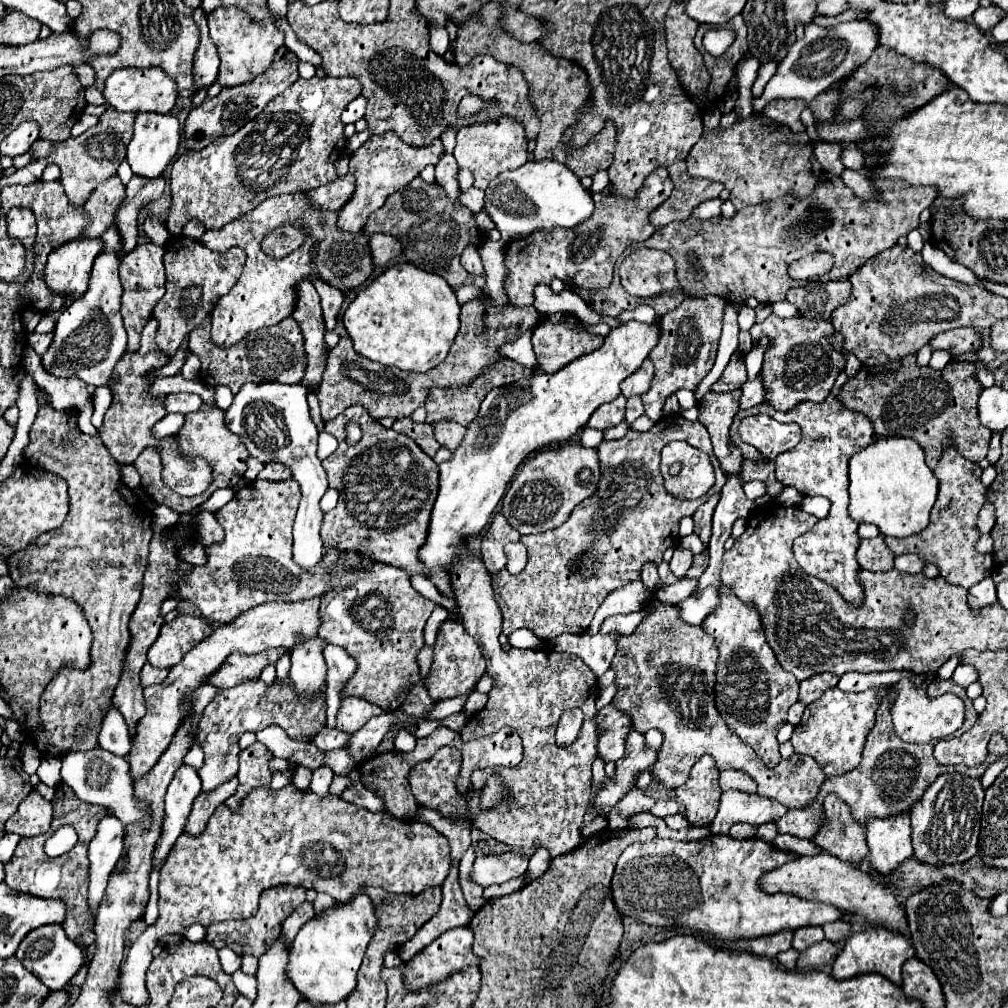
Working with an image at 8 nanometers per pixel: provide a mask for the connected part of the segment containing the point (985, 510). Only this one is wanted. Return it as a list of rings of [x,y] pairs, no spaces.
[[[985,502],[979,512],[979,532],[989,534],[993,530],[993,524],[995,524],[995,508],[991,506],[991,502]]]

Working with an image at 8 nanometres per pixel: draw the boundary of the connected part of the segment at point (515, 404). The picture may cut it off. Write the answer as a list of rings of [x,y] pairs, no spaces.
[[[629,320],[623,326],[613,328],[599,350],[573,360],[563,370],[559,370],[555,374],[535,372],[529,380],[519,380],[519,382],[495,388],[485,396],[475,422],[471,422],[467,426],[467,432],[465,432],[463,442],[459,444],[459,450],[455,450],[447,462],[439,464],[439,494],[437,494],[435,506],[431,510],[431,528],[427,530],[427,542],[419,550],[419,560],[423,562],[423,566],[429,574],[435,570],[445,570],[445,572],[453,570],[459,546],[469,542],[471,538],[475,538],[487,526],[487,522],[489,522],[495,506],[503,498],[507,484],[513,478],[517,466],[531,452],[535,452],[543,446],[559,444],[559,442],[575,436],[577,430],[587,424],[589,416],[601,404],[615,400],[619,396],[619,384],[643,364],[643,360],[651,352],[651,346],[655,346],[659,336],[661,336],[659,322],[655,322],[653,326],[645,326],[641,322]]]

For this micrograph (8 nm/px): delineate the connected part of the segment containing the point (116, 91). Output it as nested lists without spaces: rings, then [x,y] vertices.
[[[121,68],[107,78],[103,94],[107,102],[119,112],[169,114],[177,100],[177,86],[161,68]]]

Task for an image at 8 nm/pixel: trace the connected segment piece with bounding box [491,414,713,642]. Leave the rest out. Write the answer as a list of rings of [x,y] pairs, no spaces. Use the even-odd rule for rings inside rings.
[[[671,414],[655,422],[649,432],[633,432],[629,430],[621,440],[601,442],[597,448],[599,466],[601,466],[601,480],[591,498],[581,502],[571,512],[571,518],[555,530],[547,530],[535,536],[523,536],[521,542],[527,548],[527,566],[519,574],[509,574],[507,568],[499,570],[499,574],[491,576],[491,586],[495,592],[495,600],[503,612],[503,634],[509,636],[517,628],[529,628],[539,640],[549,642],[563,632],[569,634],[583,634],[601,602],[607,598],[609,592],[639,580],[639,570],[643,562],[655,562],[659,566],[665,542],[669,546],[679,544],[679,520],[683,516],[693,516],[693,512],[707,500],[701,496],[697,500],[681,500],[663,488],[663,478],[659,472],[659,452],[671,440],[685,440],[693,448],[699,450],[713,450],[707,430],[699,422],[689,422],[681,414]],[[609,506],[619,506],[617,512],[607,510]]]

